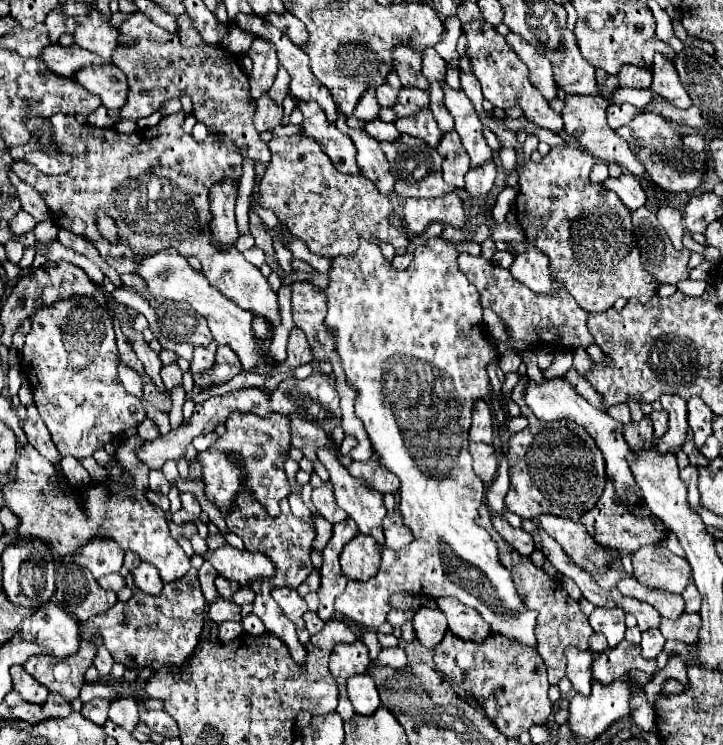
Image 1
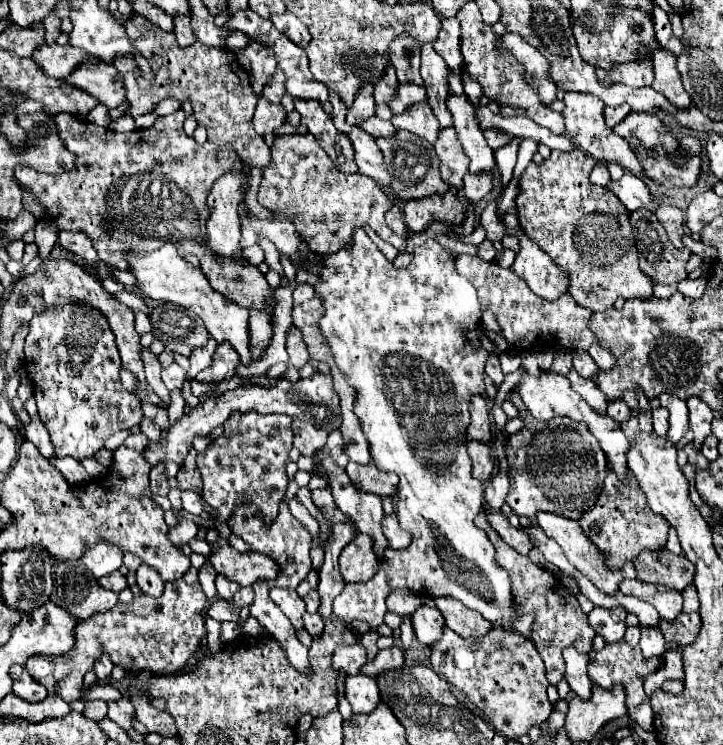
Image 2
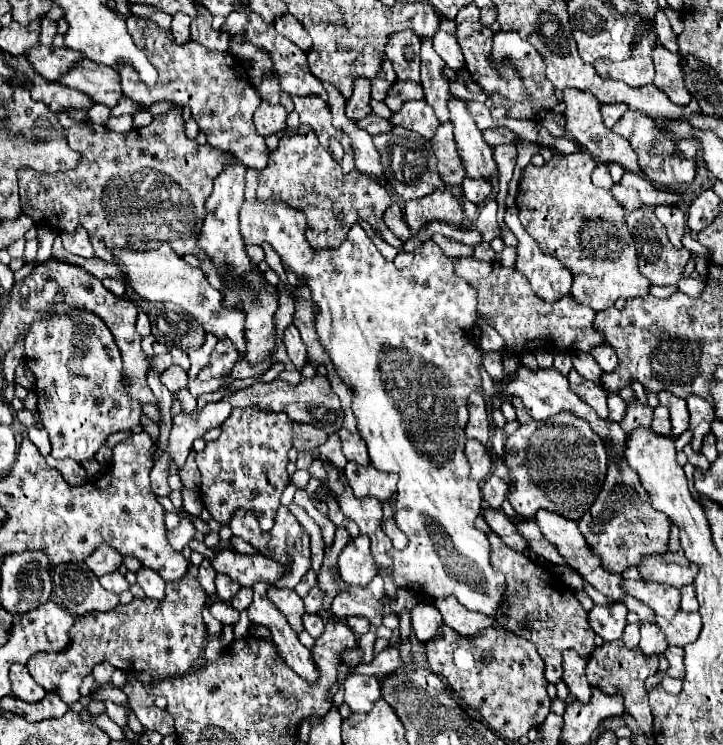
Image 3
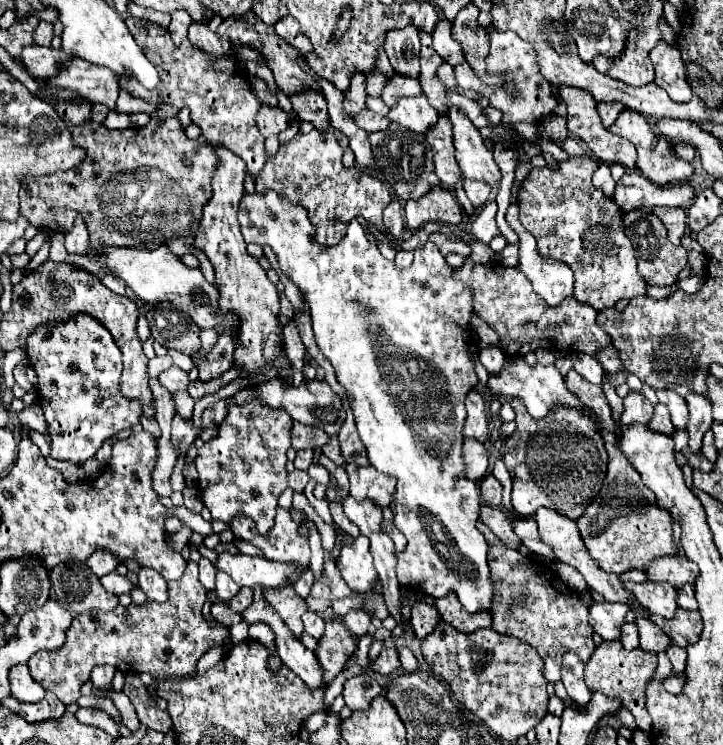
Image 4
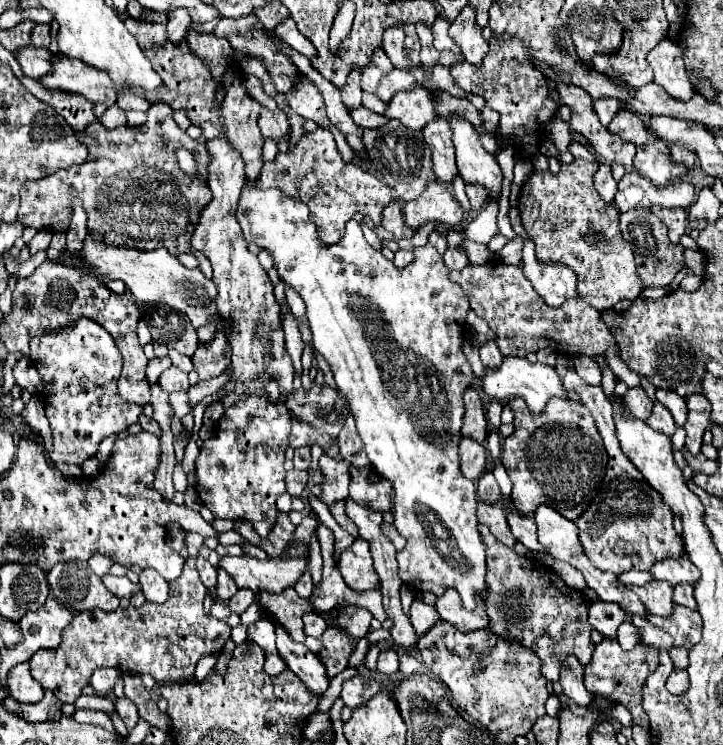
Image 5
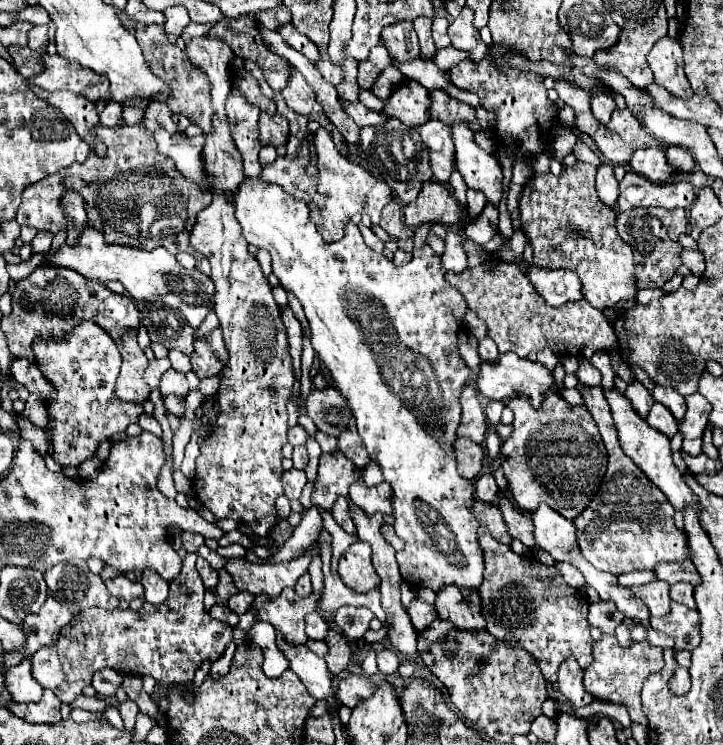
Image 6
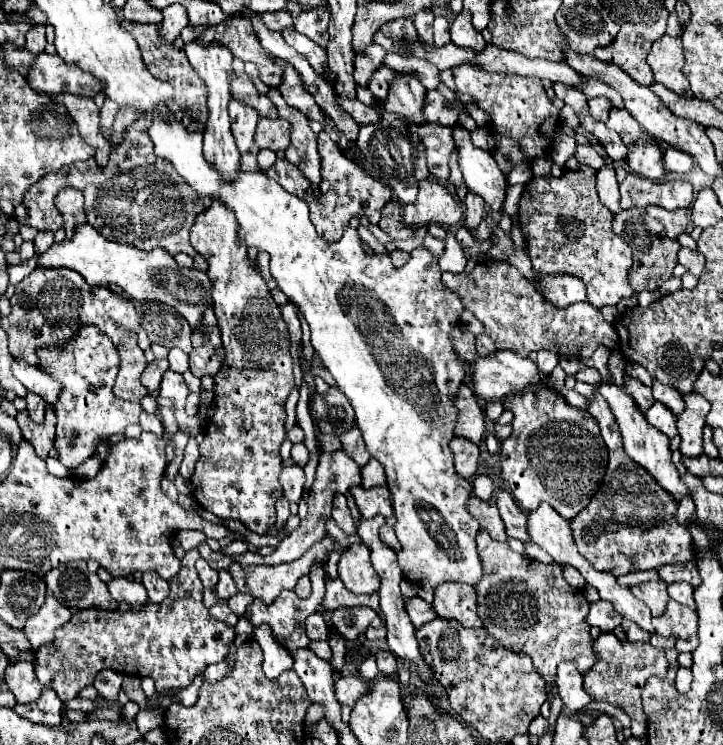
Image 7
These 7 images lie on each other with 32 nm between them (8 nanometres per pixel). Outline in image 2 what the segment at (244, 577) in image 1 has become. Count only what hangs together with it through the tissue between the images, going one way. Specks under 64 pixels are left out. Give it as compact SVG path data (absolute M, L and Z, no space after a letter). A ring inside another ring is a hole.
M232 546L216 548L208 560L218 574L240 586L252 586L258 580L274 580L278 576L278 564L258 552L238 552Z

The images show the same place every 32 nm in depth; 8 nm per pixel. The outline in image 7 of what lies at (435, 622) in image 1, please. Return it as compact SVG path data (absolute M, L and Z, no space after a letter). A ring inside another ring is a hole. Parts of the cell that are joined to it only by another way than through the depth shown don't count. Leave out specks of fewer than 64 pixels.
M414 596L412 600L408 600L406 612L408 612L414 628L424 626L424 624L428 624L430 620L434 620L434 618L438 616L438 614L434 612L434 608L432 608L428 602L424 602L422 598L418 598L418 596Z

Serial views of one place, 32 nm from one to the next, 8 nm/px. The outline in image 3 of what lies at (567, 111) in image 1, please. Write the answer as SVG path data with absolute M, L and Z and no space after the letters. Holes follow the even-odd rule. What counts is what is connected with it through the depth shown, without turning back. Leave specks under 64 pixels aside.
M564 92L564 102L566 102L566 110L564 110L564 118L566 118L566 132L584 148L588 150L598 162L616 162L620 164L624 170L630 172L640 172L638 160L636 160L636 152L632 150L632 146L628 144L628 140L624 140L622 136L614 134L610 128L604 126L602 114L600 114L600 102L596 100L596 96L590 96L588 92Z

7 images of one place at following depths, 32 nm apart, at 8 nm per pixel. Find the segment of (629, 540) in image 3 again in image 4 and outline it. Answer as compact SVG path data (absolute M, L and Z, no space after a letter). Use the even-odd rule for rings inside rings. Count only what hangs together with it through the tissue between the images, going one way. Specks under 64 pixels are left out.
M606 440L606 450L608 474L604 484L576 524L590 556L602 570L614 574L622 574L628 568L642 570L650 560L676 552L676 544L672 540L672 520L668 512L654 508L654 496L650 496L650 490L646 490L638 472L634 472L620 448L614 448L614 444Z

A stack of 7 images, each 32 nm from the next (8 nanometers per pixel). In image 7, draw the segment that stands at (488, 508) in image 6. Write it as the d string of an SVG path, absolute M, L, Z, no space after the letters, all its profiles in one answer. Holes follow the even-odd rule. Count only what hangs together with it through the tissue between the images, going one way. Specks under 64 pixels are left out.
M476 496L470 498L470 504L468 504L472 516L480 522L480 526L490 532L490 536L494 540L500 540L500 542L506 542L508 540L508 534L506 534L506 528L504 528L504 522L498 514L498 508L496 504L490 504L490 502L482 502L478 500Z

